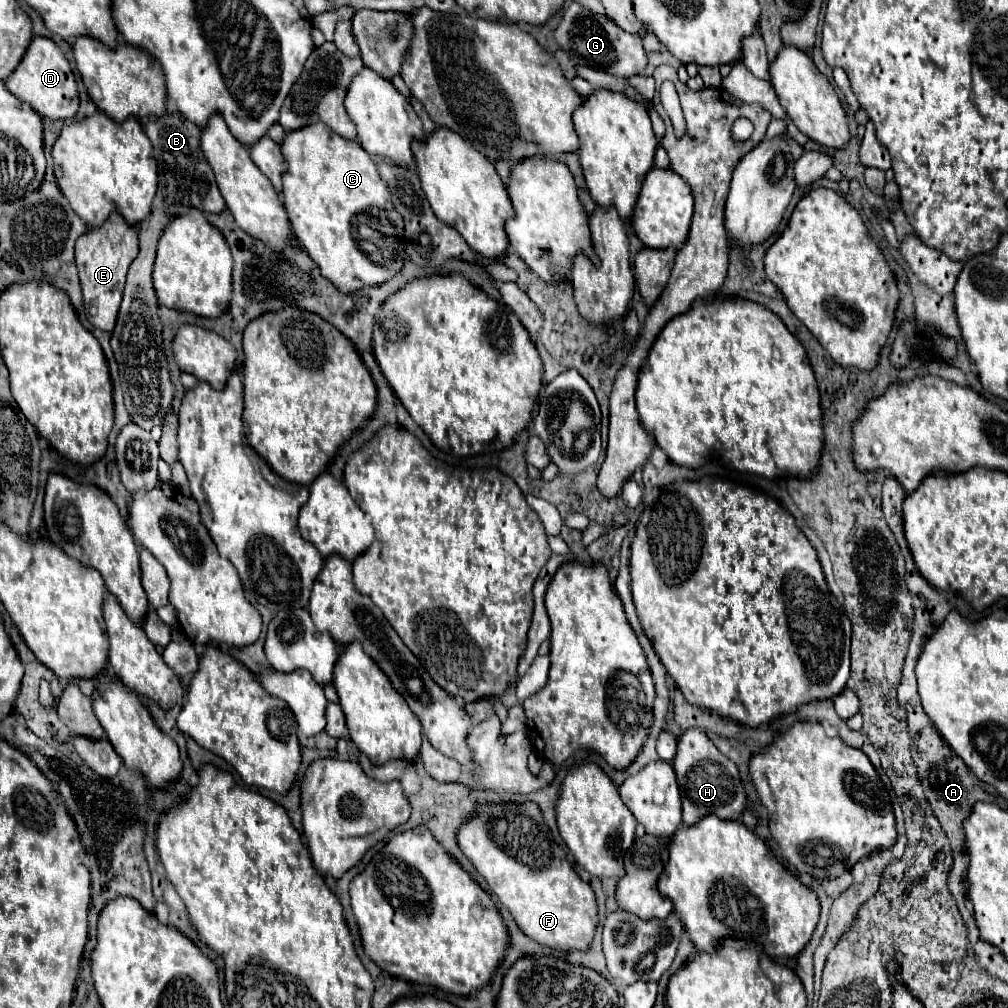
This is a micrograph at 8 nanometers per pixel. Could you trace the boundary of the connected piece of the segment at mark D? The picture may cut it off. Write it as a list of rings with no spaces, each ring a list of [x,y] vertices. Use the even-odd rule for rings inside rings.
[[[34,36],[32,44],[28,46],[24,60],[18,64],[18,68],[10,74],[6,80],[6,88],[20,100],[30,104],[40,116],[52,118],[52,120],[68,120],[74,118],[78,112],[78,88],[76,78],[72,74],[70,62],[66,60],[64,52],[44,36]]]

